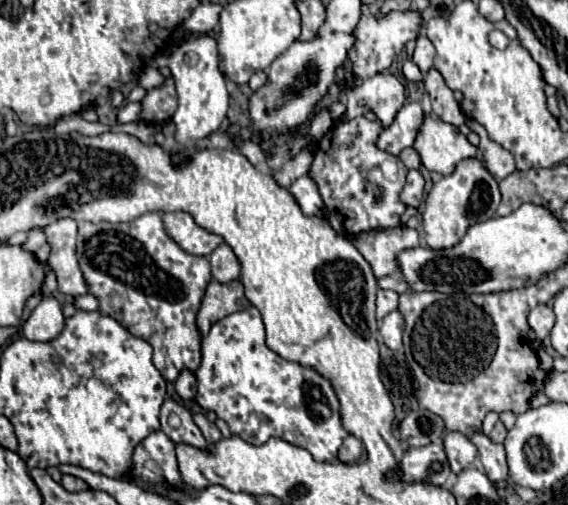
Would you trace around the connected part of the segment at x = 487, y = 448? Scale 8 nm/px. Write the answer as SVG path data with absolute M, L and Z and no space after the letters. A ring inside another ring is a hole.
M475 431L469 441L477 447L479 459L485 467L485 473L491 477L493 483L507 479L507 461L505 461L505 449L501 443L493 443L491 437L487 437L483 431Z

